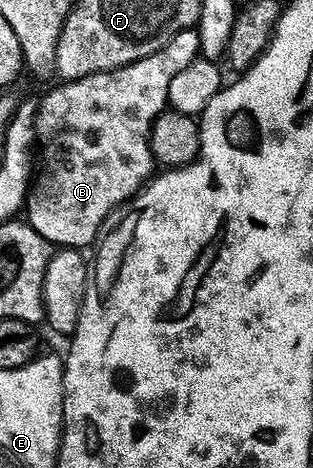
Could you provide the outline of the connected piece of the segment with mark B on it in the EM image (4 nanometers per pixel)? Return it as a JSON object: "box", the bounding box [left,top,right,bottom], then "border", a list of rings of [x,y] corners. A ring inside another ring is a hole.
{"box":[26,29,200,249],"border":[[[193,29],[173,37],[158,53],[150,53],[130,65],[102,75],[91,75],[92,87],[86,78],[74,79],[50,90],[37,106],[35,117],[42,161],[30,183],[26,200],[26,222],[46,241],[57,248],[88,249],[97,242],[104,218],[119,203],[127,204],[154,175],[154,160],[149,143],[153,124],[169,106],[168,90],[174,77],[200,55],[200,33]]]}

